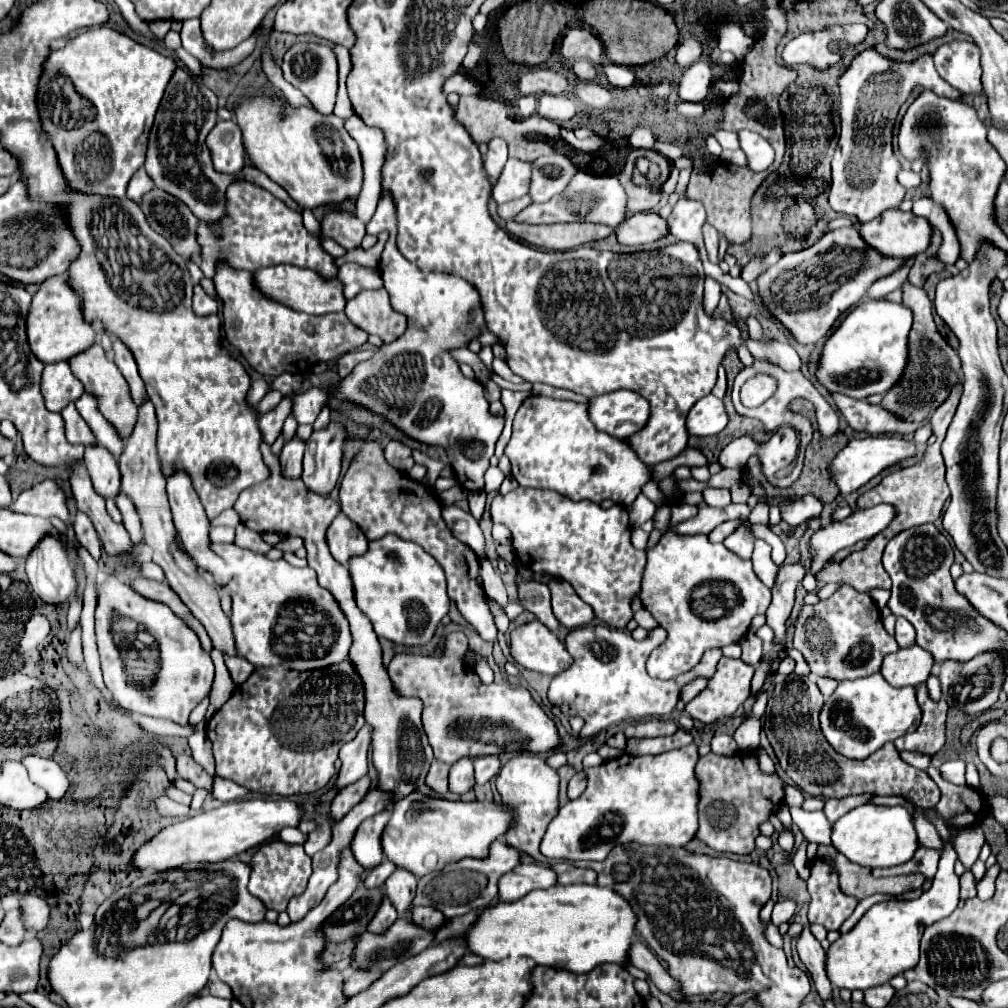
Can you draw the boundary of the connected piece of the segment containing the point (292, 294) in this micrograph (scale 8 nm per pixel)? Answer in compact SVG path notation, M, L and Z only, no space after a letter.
M276 265L276 267L260 267L254 271L256 289L264 293L264 297L272 297L274 301L280 301L282 305L288 305L290 309L296 309L300 313L308 315L326 315L326 313L338 313L345 309L346 299L343 295L342 283L338 277L324 281L318 273L312 269L302 269L294 265Z

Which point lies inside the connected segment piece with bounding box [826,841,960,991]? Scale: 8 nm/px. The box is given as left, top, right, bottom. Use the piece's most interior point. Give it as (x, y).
(886, 941)

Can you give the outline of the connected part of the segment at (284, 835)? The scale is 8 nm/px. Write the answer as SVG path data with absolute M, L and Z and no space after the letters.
M296 827L282 829L278 837L280 837L282 841L288 841L288 843L304 843L304 841L306 841L306 835L304 835L304 833L300 833Z

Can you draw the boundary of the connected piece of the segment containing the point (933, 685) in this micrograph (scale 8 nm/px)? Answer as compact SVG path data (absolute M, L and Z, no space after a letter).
M930 675L928 680L926 681L927 687L928 687L928 693L930 695L931 699L934 699L934 701L939 701L942 696L941 691L941 684L940 680L936 675Z

